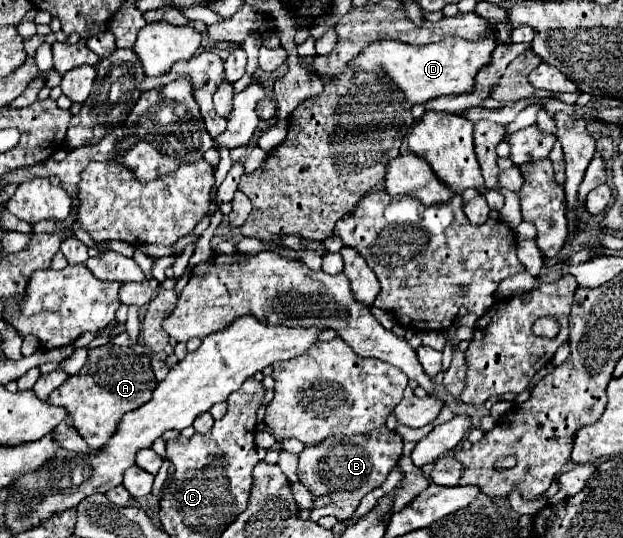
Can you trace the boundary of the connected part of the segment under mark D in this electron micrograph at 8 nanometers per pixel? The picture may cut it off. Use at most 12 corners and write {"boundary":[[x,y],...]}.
{"boundary":[[496,39],[376,41],[352,67],[384,71],[420,105],[474,91]]}

